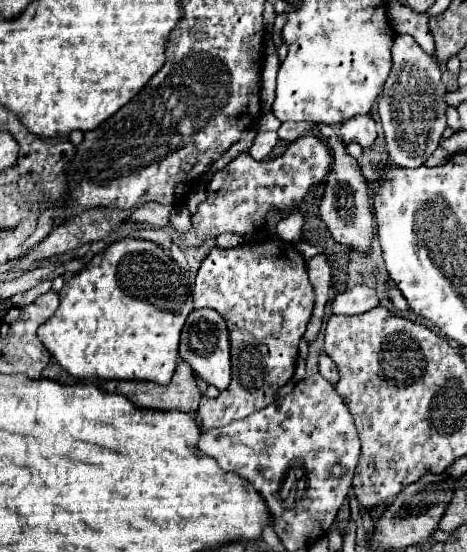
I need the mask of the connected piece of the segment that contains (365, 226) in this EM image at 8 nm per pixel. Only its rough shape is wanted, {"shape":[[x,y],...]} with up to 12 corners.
{"shape":[[336,135],[320,217],[338,243],[366,253],[374,221],[366,181]]}

